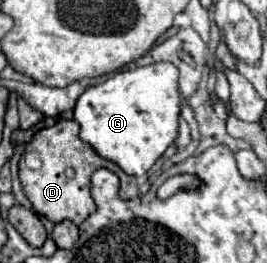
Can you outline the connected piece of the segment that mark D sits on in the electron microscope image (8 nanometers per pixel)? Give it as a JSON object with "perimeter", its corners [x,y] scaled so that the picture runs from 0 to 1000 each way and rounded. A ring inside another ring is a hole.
{"perimeter":[[[228,452],[199,483],[146,498],[131,513],[131,529],[109,544],[109,559],[146,582],[154,643],[124,650],[124,643],[94,635],[86,612],[71,620],[71,673],[86,696],[86,726],[94,726],[101,757],[116,764],[124,795],[199,848],[228,848],[236,833],[258,833],[281,856],[303,856],[356,802],[356,772],[341,757],[341,665],[378,635],[423,650],[453,681],[453,719],[446,719],[453,757],[506,757],[513,749],[506,673],[461,658],[431,620],[378,605],[333,544],[311,544],[296,529],[296,475],[281,460]],[[251,635],[273,643],[273,673],[243,665]]]}

